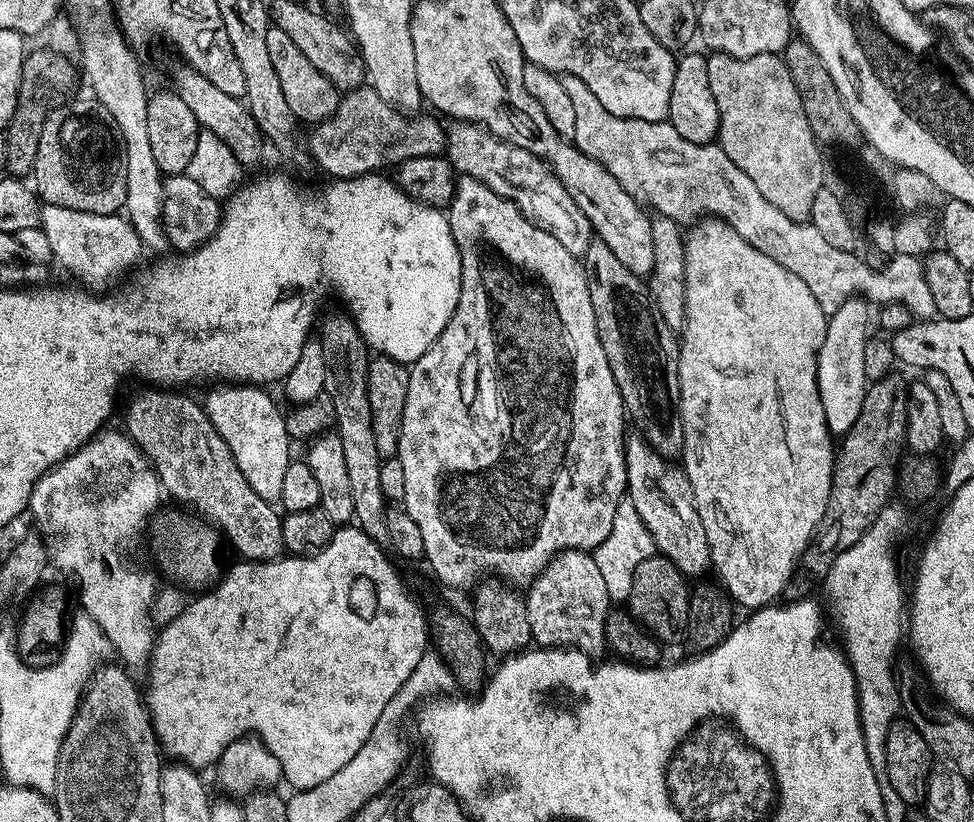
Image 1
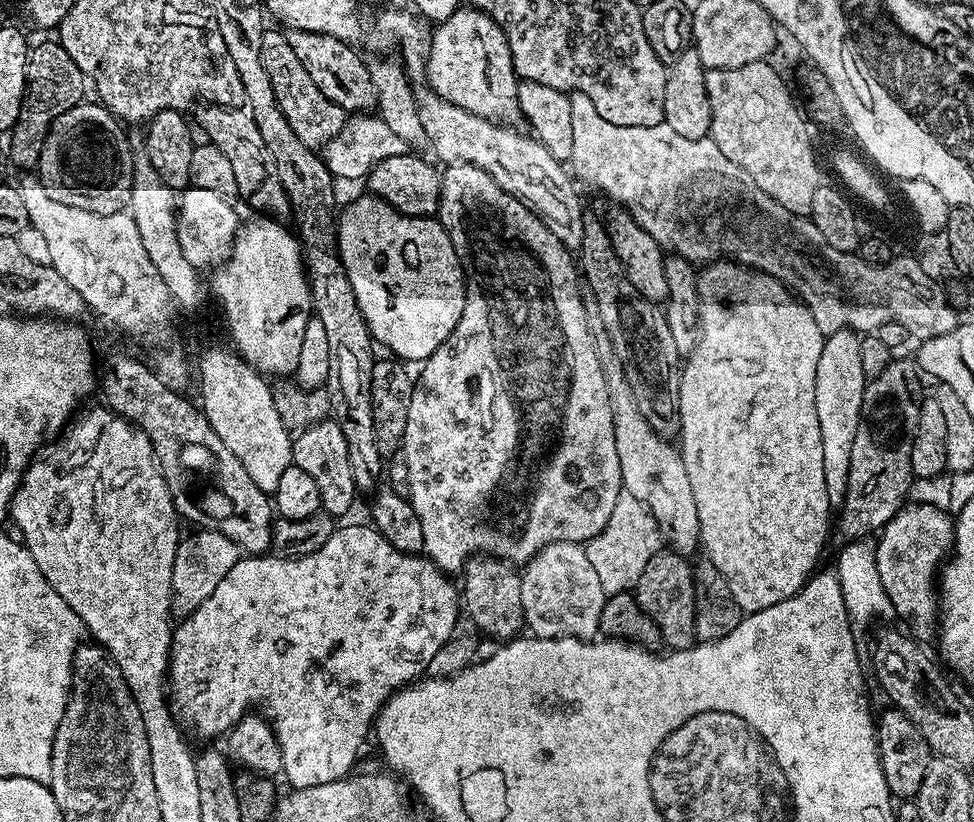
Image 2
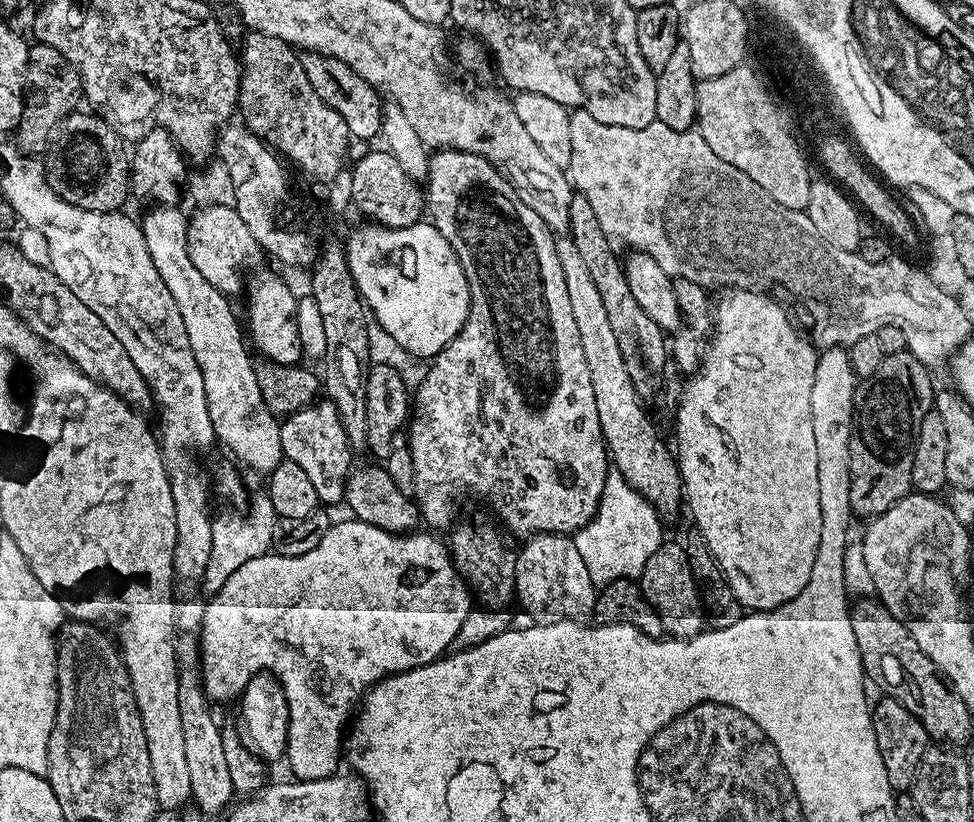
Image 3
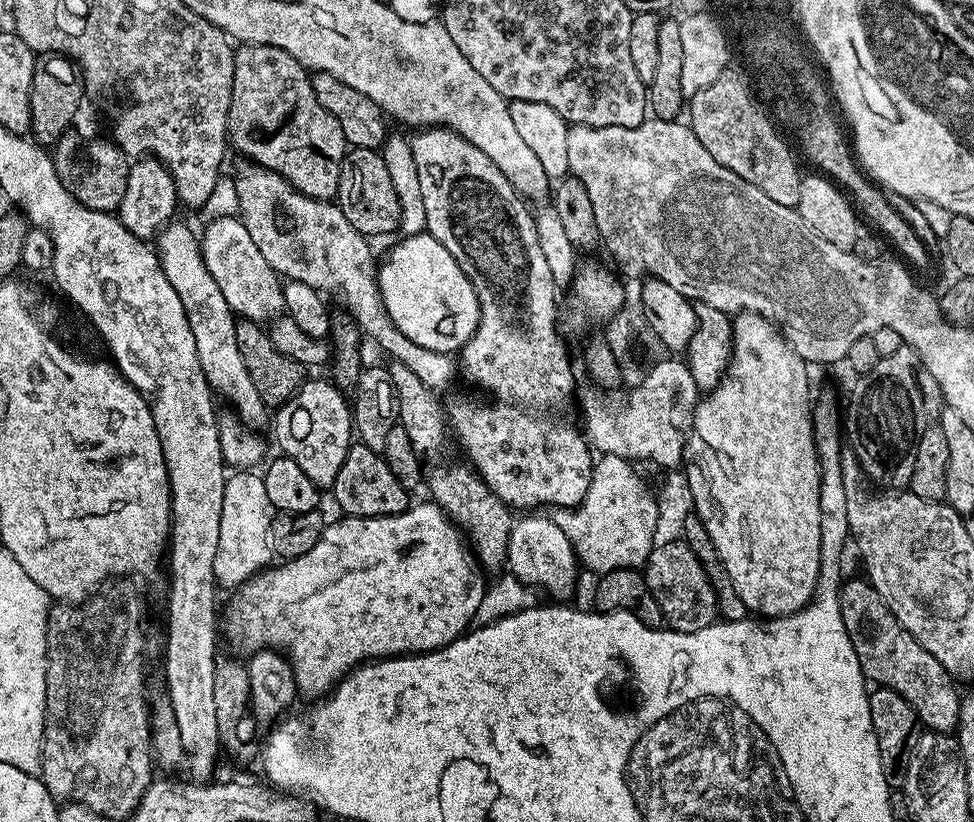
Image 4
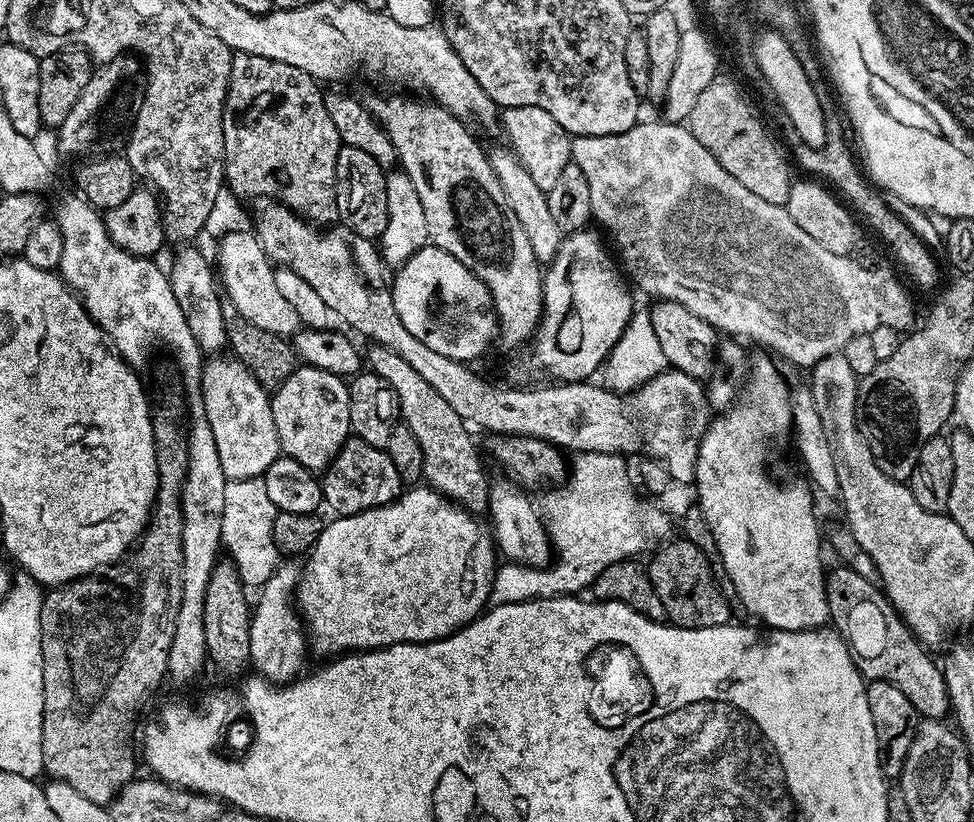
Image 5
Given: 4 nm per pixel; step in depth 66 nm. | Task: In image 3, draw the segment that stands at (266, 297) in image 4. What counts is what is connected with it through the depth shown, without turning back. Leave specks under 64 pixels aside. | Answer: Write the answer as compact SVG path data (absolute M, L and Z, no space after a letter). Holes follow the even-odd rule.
M207 206L197 207L196 213L188 216L188 249L190 250L190 262L194 262L194 267L202 273L202 278L214 286L223 296L236 298L236 295L243 293L246 288L246 278L244 282L244 267L258 254L258 247L250 230L242 222L242 218L236 213L233 206Z

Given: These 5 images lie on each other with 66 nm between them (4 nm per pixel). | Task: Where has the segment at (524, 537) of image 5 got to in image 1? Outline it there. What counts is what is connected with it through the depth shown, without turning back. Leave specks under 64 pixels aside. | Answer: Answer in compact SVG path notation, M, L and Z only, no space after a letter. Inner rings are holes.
M579 548L559 552L526 588L532 639L541 648L577 648L580 652L604 652L604 623L610 611L605 579L592 554Z

